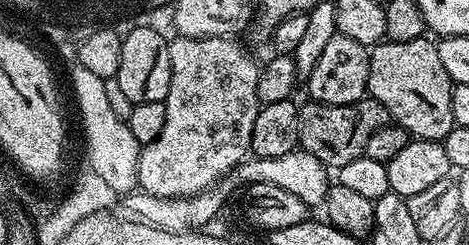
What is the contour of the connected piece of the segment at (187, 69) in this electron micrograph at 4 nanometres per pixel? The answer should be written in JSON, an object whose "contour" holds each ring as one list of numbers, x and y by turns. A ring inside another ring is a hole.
{"contour":[[175,36,170,41,170,58,172,59,172,83,168,87,166,96,166,114,164,115,164,127,152,143,141,146,138,154,138,189,148,195,162,197,186,197,194,196,198,192,204,191,212,184,216,184,220,178,231,171,234,166,239,164,250,153,252,143,252,126,256,123,256,115,260,108,258,100,258,70,259,62,254,62,250,58,250,53,242,45,237,45,237,40,230,37,183,37]]}

